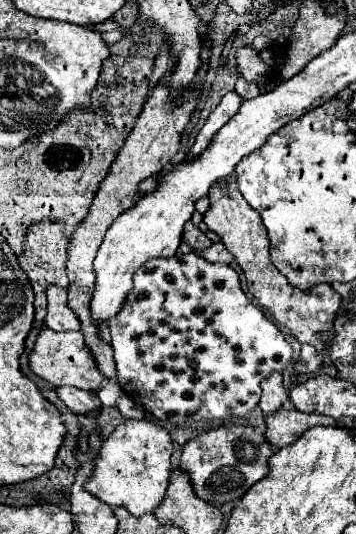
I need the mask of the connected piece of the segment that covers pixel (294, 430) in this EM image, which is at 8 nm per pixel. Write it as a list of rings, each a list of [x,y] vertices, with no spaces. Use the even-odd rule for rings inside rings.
[[[282,407],[274,415],[268,415],[266,425],[268,425],[266,439],[274,447],[292,445],[304,431],[308,431],[310,427],[316,427],[316,425],[340,427],[340,423],[336,419],[332,419],[332,417],[302,413],[302,411],[294,409],[294,407]]]

